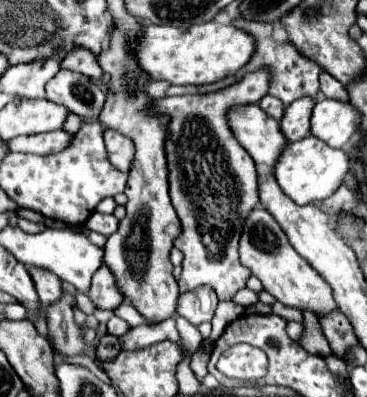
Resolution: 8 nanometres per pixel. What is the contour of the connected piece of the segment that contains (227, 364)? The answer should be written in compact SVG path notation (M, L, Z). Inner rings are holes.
M233 345L229 347L217 363L217 369L229 377L239 379L259 379L265 375L267 357L261 349L251 345Z

